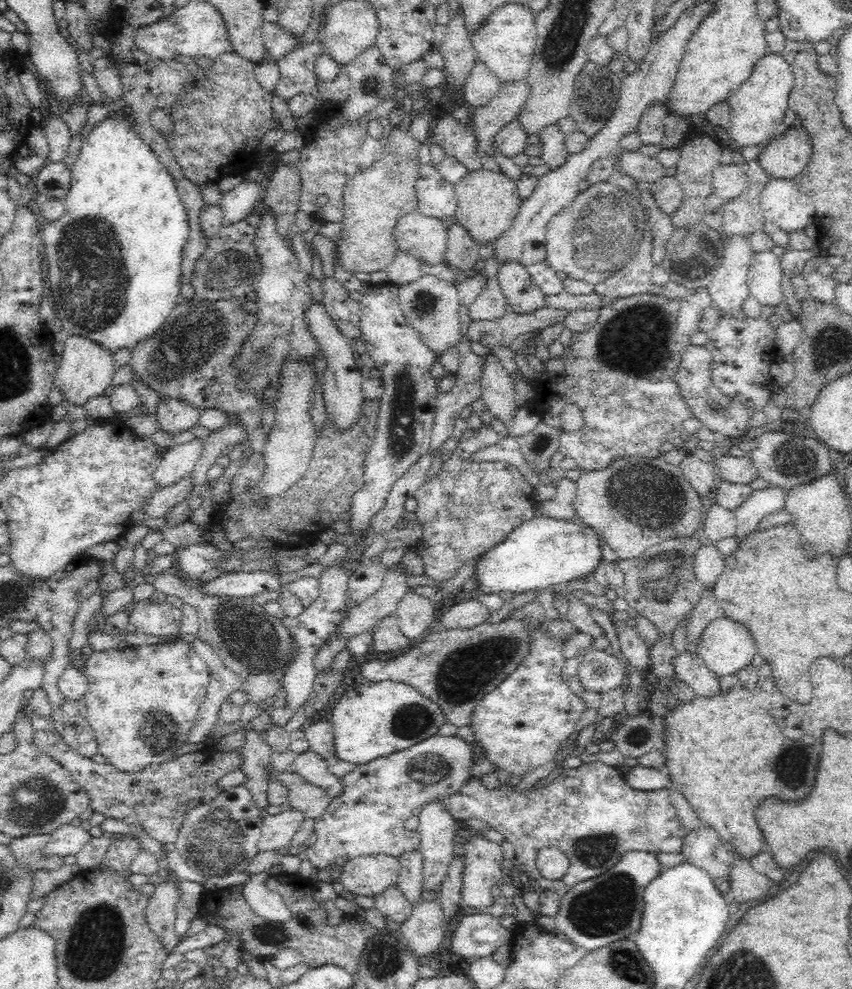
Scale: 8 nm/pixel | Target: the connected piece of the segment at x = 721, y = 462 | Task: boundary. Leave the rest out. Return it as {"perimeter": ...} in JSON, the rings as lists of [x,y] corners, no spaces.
{"perimeter":[[[728,454],[715,458],[716,477],[734,483],[749,484],[759,477],[759,470],[748,457],[736,457]]]}

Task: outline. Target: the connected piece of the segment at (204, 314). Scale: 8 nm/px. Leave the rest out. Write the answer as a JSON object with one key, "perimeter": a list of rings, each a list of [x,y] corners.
{"perimeter":[[[194,298],[185,300],[177,305],[165,321],[163,326],[152,335],[149,340],[143,341],[136,349],[131,351],[131,364],[133,378],[139,378],[152,390],[155,390],[160,399],[178,399],[199,411],[206,408],[216,408],[227,414],[236,413],[241,417],[246,434],[249,436],[261,425],[263,408],[262,401],[258,401],[253,394],[240,390],[237,385],[237,372],[231,366],[232,361],[238,356],[240,346],[244,344],[250,330],[256,328],[256,313],[249,314],[240,308],[240,304],[230,301],[198,301]]]}

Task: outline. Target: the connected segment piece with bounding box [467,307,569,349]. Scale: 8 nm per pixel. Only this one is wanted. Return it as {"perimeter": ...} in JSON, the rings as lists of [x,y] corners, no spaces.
{"perimeter":[[[543,307],[540,311],[520,315],[508,310],[507,314],[496,320],[471,320],[467,336],[471,342],[481,343],[488,348],[509,346],[520,335],[547,326],[564,322],[569,312],[563,309]]]}

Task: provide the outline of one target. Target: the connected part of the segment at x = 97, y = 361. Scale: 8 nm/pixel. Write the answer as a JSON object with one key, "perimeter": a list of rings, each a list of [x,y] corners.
{"perimeter":[[[70,335],[66,340],[64,352],[58,357],[60,357],[60,364],[55,372],[54,384],[64,396],[63,403],[67,401],[74,406],[84,407],[90,398],[105,394],[105,390],[112,384],[116,369],[113,363],[114,353],[106,351],[94,341],[78,335]]]}

